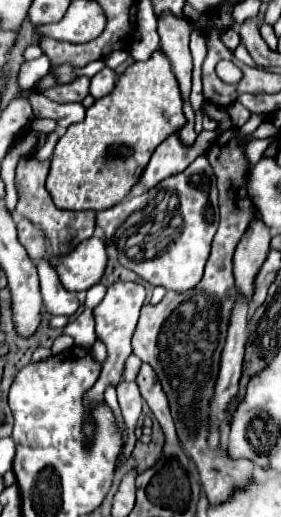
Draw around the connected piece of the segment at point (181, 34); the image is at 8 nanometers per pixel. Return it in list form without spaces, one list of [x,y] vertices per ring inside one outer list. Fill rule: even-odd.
[[[161,16],[157,20],[159,24],[159,36],[161,36],[161,50],[169,58],[171,68],[179,80],[181,86],[181,96],[183,96],[183,112],[187,118],[187,124],[181,128],[181,140],[191,142],[195,140],[195,110],[191,106],[189,94],[191,94],[191,52],[189,52],[189,34],[193,26],[187,20],[179,20],[175,16]]]

